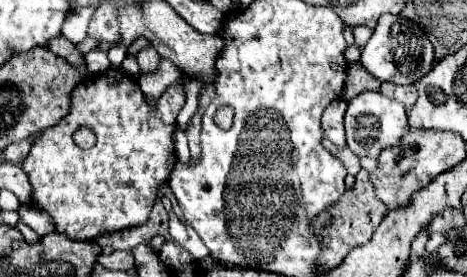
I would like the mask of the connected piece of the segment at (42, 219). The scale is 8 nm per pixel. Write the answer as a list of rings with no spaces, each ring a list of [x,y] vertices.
[[[21,205],[19,209],[19,217],[23,223],[27,223],[37,235],[47,235],[47,233],[53,233],[53,221],[49,219],[47,213],[43,211],[37,211],[33,209],[31,205]]]

